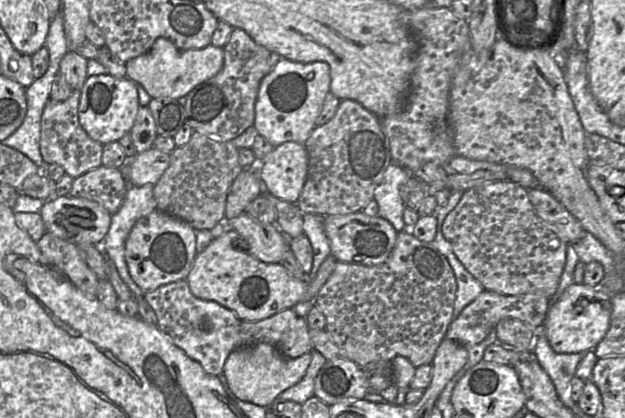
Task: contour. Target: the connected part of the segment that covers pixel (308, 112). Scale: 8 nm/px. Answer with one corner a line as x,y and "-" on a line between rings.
280,59
262,79
255,102
254,128
274,147
294,141
304,144
330,92
330,68
325,62
300,63

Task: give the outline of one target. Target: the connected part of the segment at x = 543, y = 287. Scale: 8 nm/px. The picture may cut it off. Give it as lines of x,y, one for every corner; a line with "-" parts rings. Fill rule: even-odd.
497,180
464,192
458,205
447,215
442,233
465,268
485,290
504,295
540,294
552,298
558,289
568,244
536,214
525,187
509,180

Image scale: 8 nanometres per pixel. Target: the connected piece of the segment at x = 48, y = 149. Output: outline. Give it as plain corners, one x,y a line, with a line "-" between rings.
81,89
72,90
64,101
49,99
41,117
40,152
49,164
63,167
65,174
77,178
102,165
103,145
93,140
81,127
78,117

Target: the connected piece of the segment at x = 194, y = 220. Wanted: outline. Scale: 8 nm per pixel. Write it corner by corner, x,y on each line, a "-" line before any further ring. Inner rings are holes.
193,131
188,143
170,153
169,166
153,187
156,208
192,226
195,230
211,230
225,218
226,198
234,179
242,171
238,149
231,141
219,141
198,131

